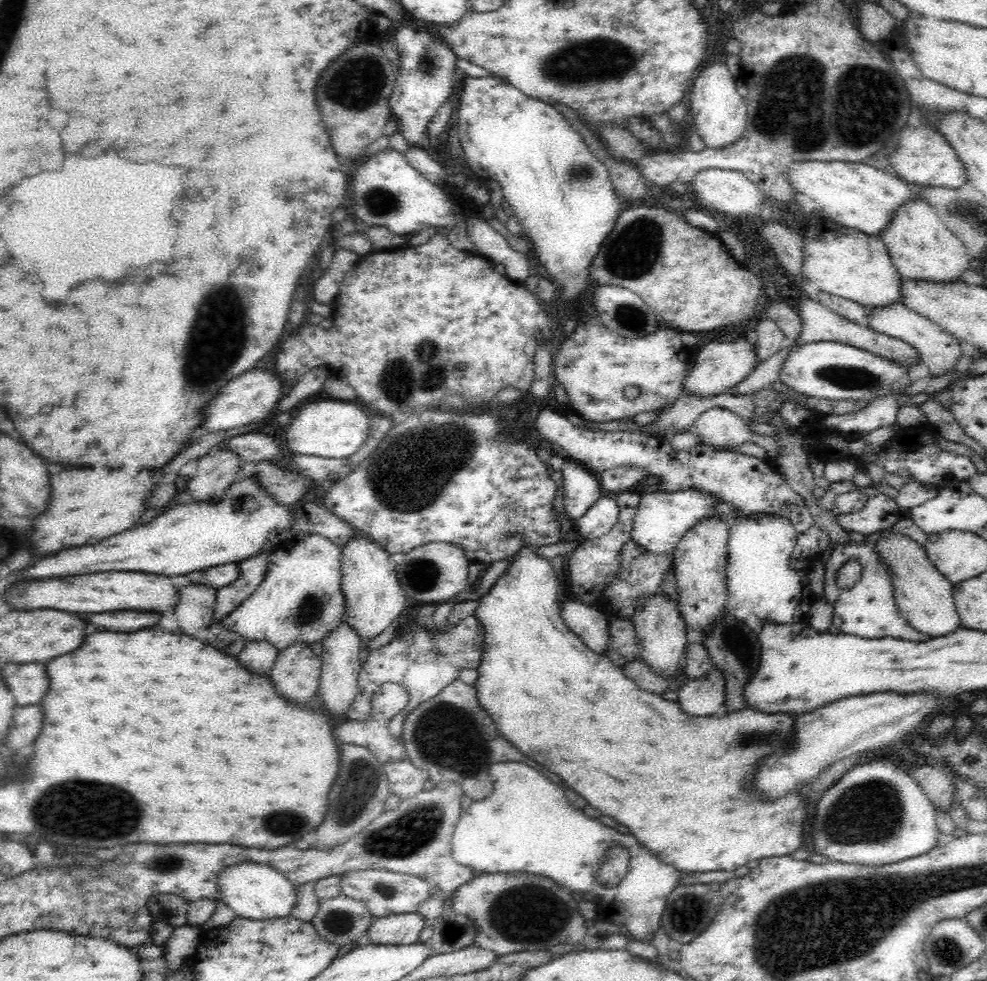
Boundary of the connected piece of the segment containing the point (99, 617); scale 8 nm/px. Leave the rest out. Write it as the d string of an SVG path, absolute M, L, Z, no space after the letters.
M120 610L120 612L104 612L104 614L84 614L82 618L96 624L96 626L104 626L106 630L132 632L132 630L142 630L146 626L156 624L161 616L160 614L152 614L152 612Z

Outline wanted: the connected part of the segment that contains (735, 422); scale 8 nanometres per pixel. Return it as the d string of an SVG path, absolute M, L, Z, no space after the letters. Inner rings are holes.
M723 407L706 410L696 419L693 431L700 436L702 443L720 450L736 451L747 442L764 447L772 456L778 450L778 442L771 436L755 433L738 414Z

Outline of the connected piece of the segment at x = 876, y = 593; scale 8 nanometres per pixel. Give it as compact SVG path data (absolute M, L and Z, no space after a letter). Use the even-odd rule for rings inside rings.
M875 534L864 535L862 543L852 540L848 542L836 542L830 540L831 554L825 566L824 597L833 607L833 624L843 634L855 635L868 639L879 638L900 638L912 642L924 642L928 636L917 632L899 616L894 595L891 570L888 570L886 563L880 558L877 551L878 538ZM857 558L862 567L860 580L852 587L852 590L839 590L836 587L836 574L838 568L848 560Z

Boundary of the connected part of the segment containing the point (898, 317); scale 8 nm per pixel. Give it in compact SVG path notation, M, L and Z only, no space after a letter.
M902 303L868 310L869 327L880 334L904 340L918 351L919 362L927 366L930 375L937 377L946 373L952 374L957 360L962 356L960 341L942 327L934 324L929 318L918 314Z

